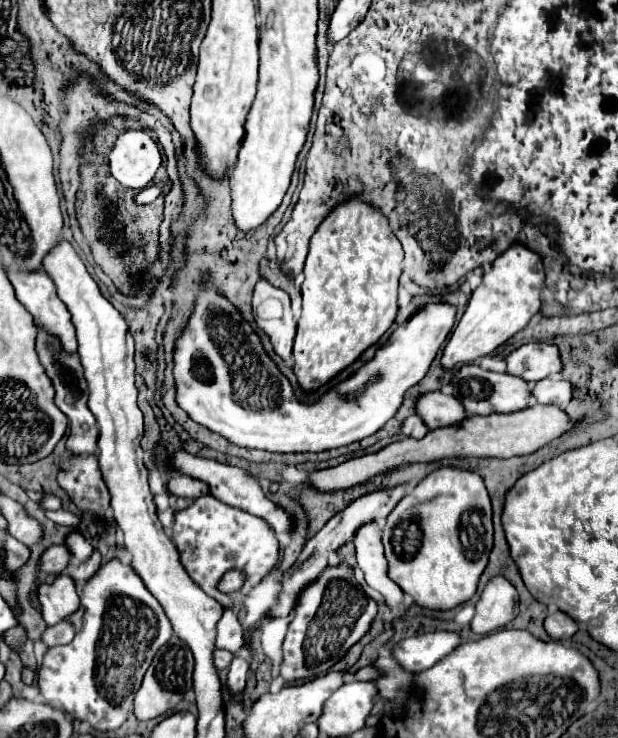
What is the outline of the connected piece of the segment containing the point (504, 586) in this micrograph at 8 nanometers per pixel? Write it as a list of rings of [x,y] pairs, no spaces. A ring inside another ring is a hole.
[[[501,576],[493,578],[477,602],[475,616],[471,620],[471,630],[475,634],[489,634],[505,624],[509,624],[519,612],[517,590]]]

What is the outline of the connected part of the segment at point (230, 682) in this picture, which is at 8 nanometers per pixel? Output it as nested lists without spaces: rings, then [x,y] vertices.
[[[235,656],[233,662],[231,662],[231,668],[229,668],[229,672],[227,672],[227,690],[231,692],[231,696],[239,696],[239,694],[245,690],[247,670],[249,670],[247,660]]]

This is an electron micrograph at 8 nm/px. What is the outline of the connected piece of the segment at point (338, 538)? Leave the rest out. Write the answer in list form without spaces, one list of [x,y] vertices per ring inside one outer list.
[[[397,486],[393,490],[381,490],[381,492],[373,492],[373,494],[367,494],[359,500],[355,500],[353,504],[349,504],[345,510],[341,510],[337,516],[333,516],[303,548],[303,552],[299,554],[299,558],[295,560],[295,564],[285,572],[283,576],[283,592],[279,594],[279,604],[275,608],[271,608],[269,616],[287,616],[297,600],[299,600],[299,592],[303,592],[303,588],[307,588],[307,584],[313,584],[317,578],[319,578],[319,572],[323,572],[323,568],[327,568],[329,564],[329,554],[331,552],[337,552],[341,546],[345,546],[347,542],[351,542],[355,538],[355,532],[363,526],[363,524],[369,524],[369,522],[375,522],[375,520],[387,520],[387,516],[391,514],[391,510],[395,508],[395,504],[407,494],[409,486]]]

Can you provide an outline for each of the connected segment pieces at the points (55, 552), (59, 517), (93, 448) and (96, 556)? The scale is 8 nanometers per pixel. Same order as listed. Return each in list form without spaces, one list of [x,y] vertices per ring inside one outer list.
[[[51,546],[45,550],[43,558],[41,558],[41,572],[43,574],[57,574],[57,572],[63,572],[67,566],[69,566],[69,560],[71,560],[71,552],[67,546]]]
[[[47,510],[45,516],[47,516],[49,520],[53,520],[53,522],[57,522],[57,524],[65,524],[65,526],[77,526],[77,524],[79,524],[77,516],[73,516],[73,514],[67,512],[67,510],[57,510],[57,512]]]
[[[37,326],[37,354],[39,354],[41,366],[45,368],[47,376],[51,378],[51,382],[55,386],[55,406],[69,418],[71,434],[67,438],[67,450],[73,454],[79,454],[79,456],[97,452],[99,428],[95,424],[93,412],[87,408],[89,388],[87,388],[87,380],[83,374],[83,364],[79,360],[79,354],[75,352],[75,356],[67,356],[67,352],[63,352],[63,348],[59,348],[59,340],[55,340],[55,336],[47,336],[47,332],[43,332],[43,328],[39,328],[39,326]]]
[[[93,552],[93,556],[91,556],[87,562],[77,564],[77,566],[71,564],[65,572],[75,580],[77,588],[79,588],[79,586],[83,586],[87,580],[91,580],[91,576],[95,576],[95,572],[99,570],[99,566],[101,566],[101,554],[99,554],[99,552]]]

